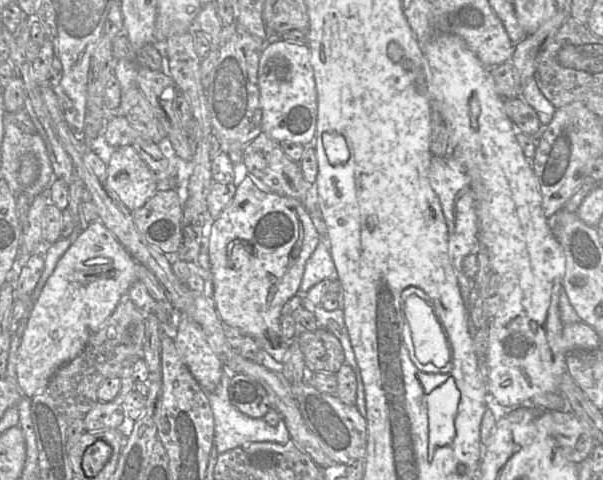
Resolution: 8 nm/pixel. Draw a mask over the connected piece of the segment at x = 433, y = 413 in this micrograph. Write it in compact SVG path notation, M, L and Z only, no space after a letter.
M450 377L430 394L425 394L428 412L428 450L433 457L435 450L449 446L455 437L454 420L460 402L460 391Z

